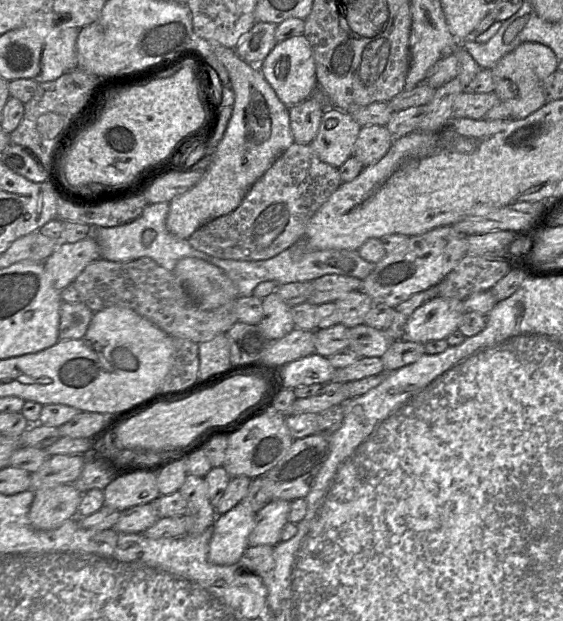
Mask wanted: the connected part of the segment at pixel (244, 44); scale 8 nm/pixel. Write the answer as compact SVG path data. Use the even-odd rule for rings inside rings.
M256 22L252 28L242 35L236 54L252 67L257 67L276 45L275 31L277 25L268 22Z

